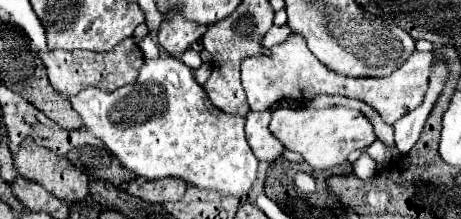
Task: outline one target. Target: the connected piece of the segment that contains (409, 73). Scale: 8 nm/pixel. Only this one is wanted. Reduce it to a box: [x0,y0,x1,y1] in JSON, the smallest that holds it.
[242,35,434,125]

